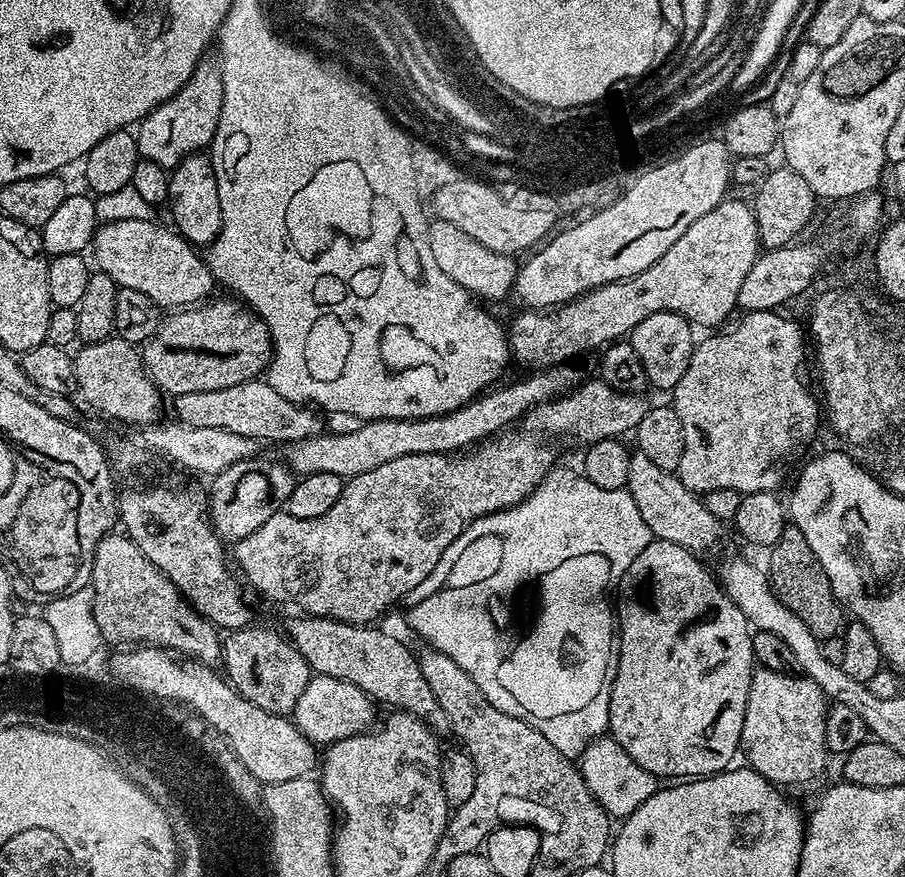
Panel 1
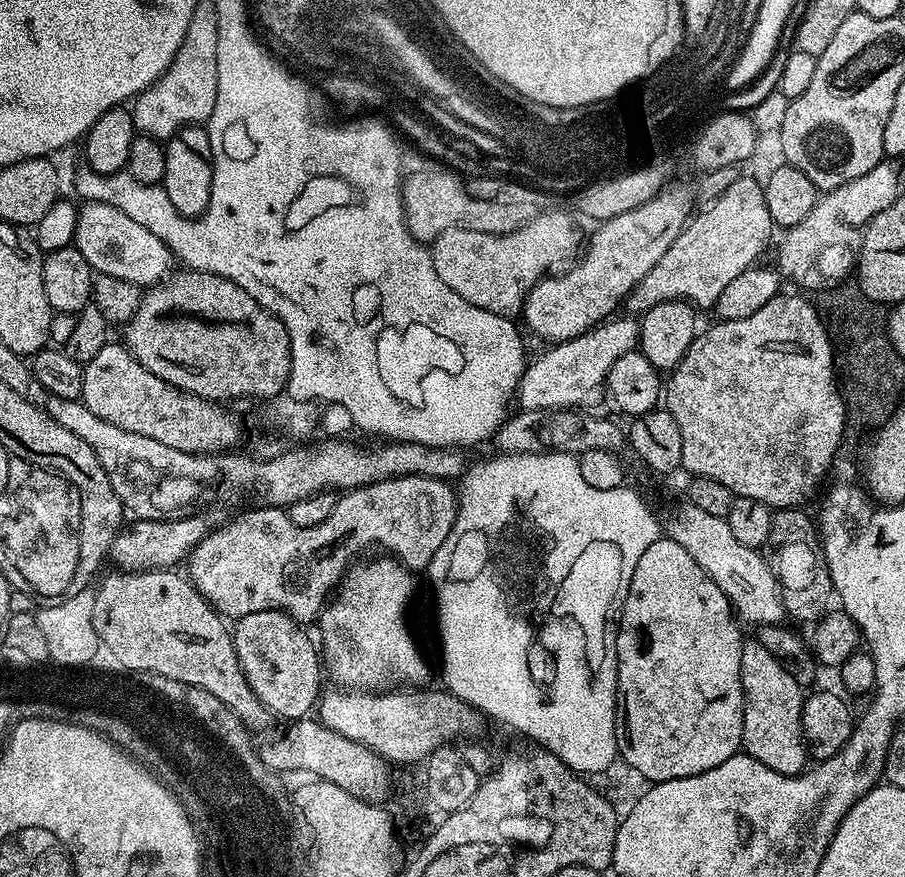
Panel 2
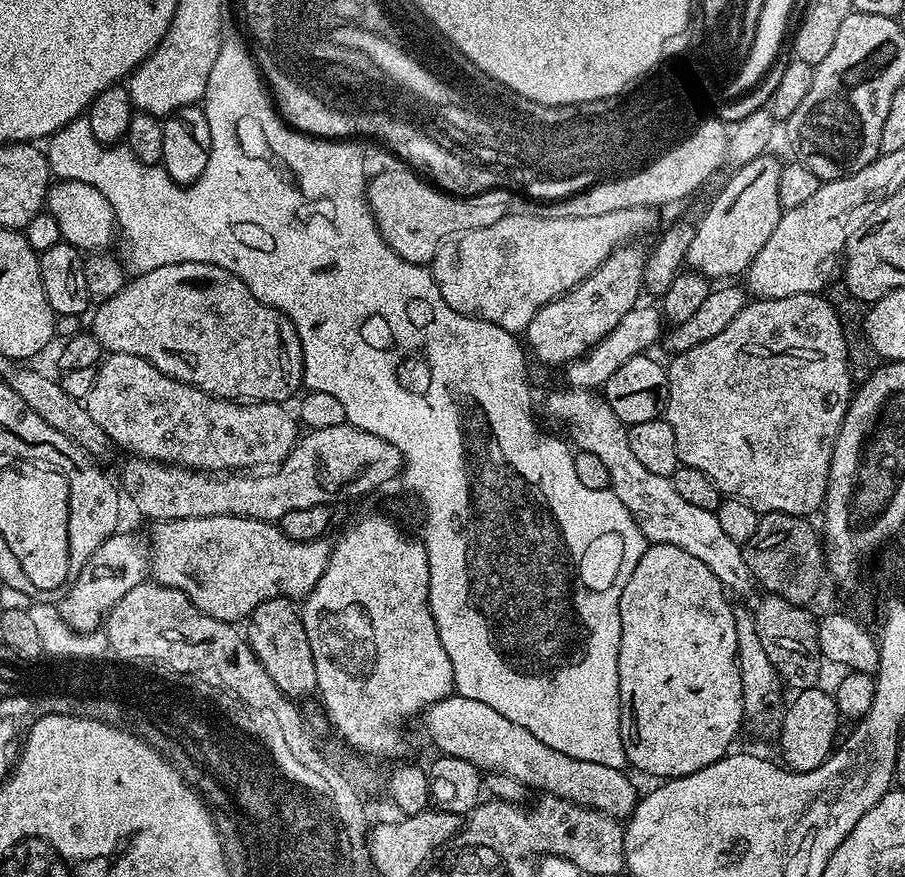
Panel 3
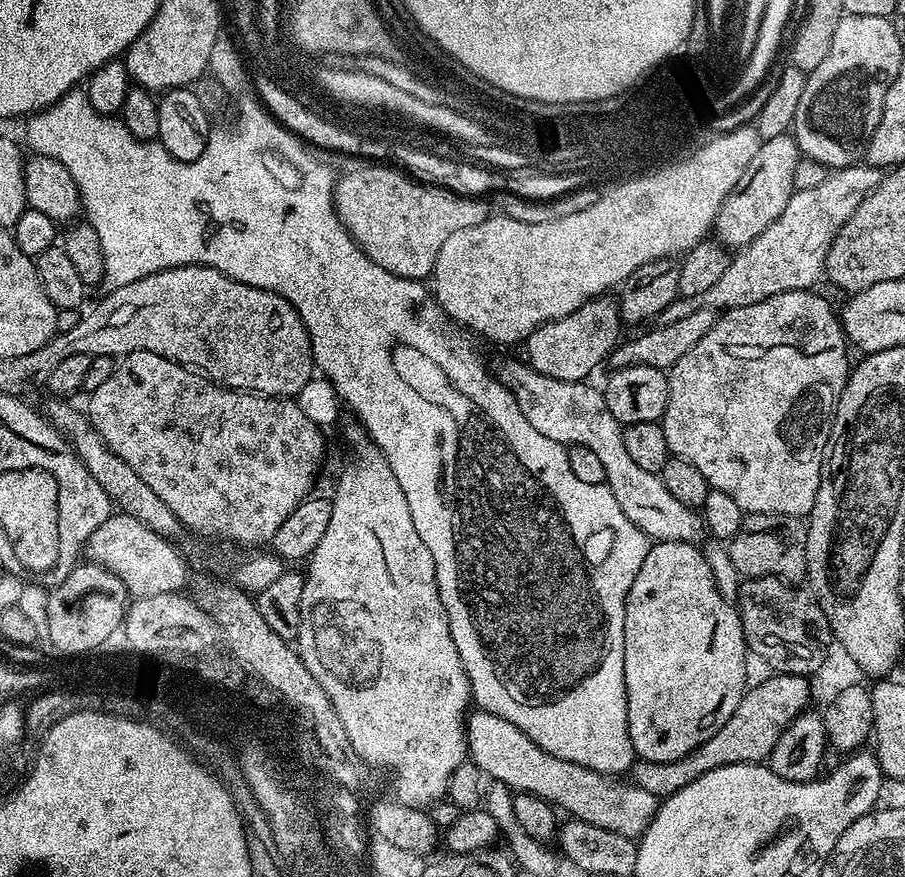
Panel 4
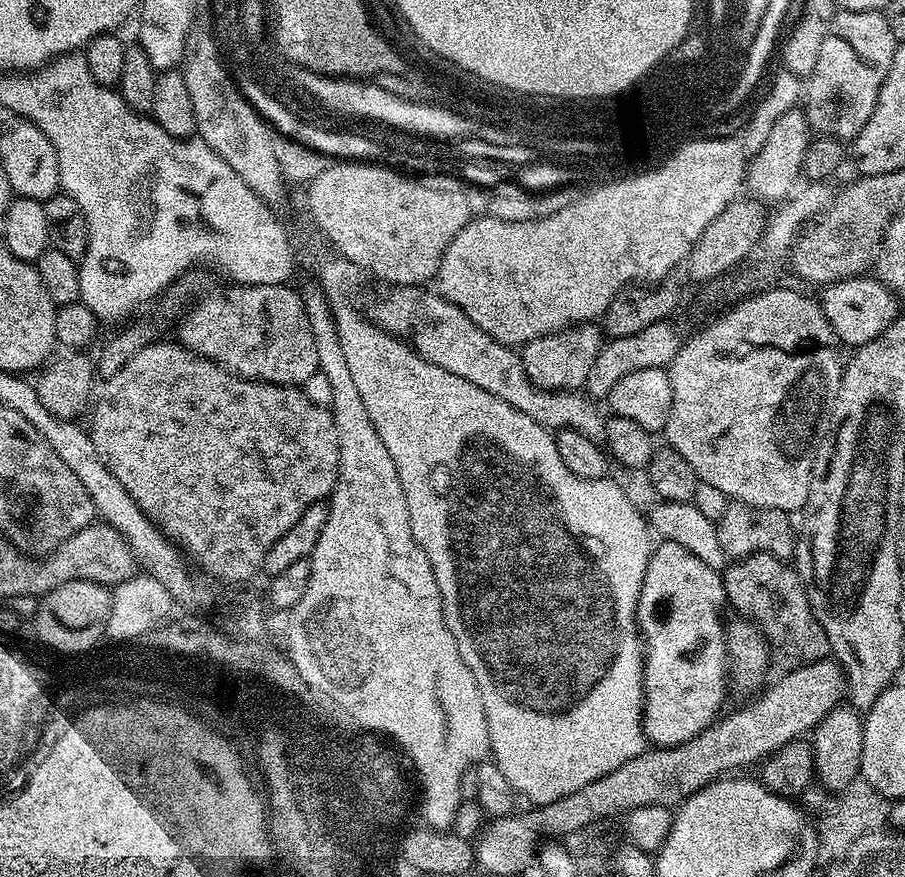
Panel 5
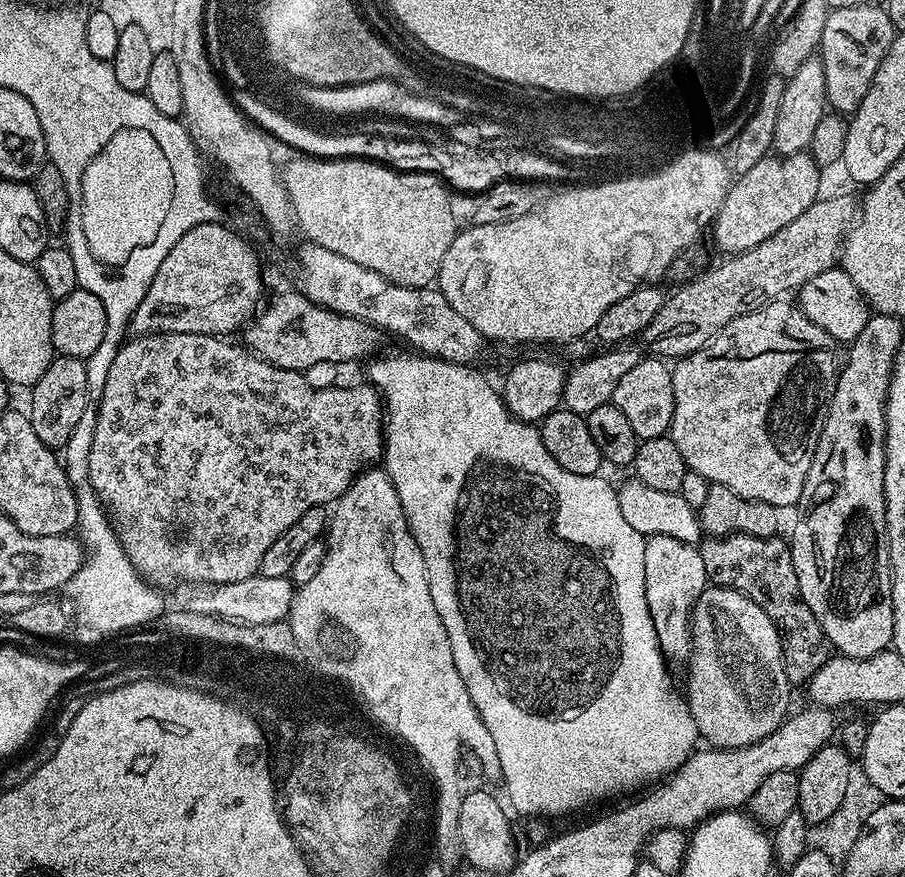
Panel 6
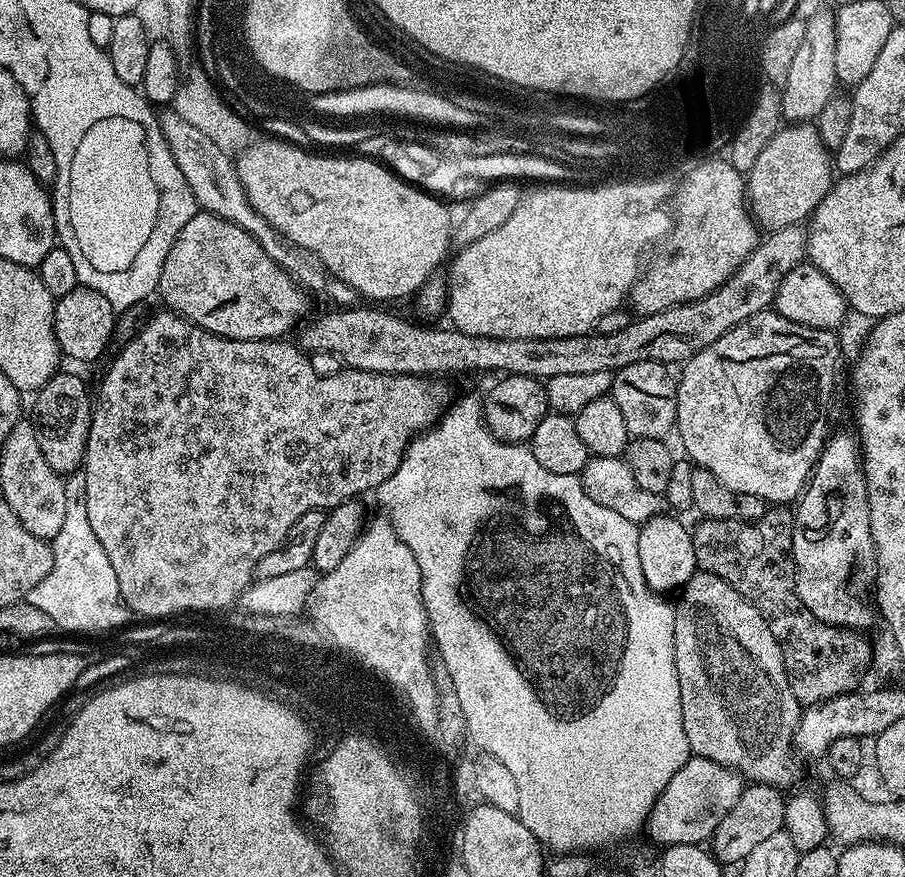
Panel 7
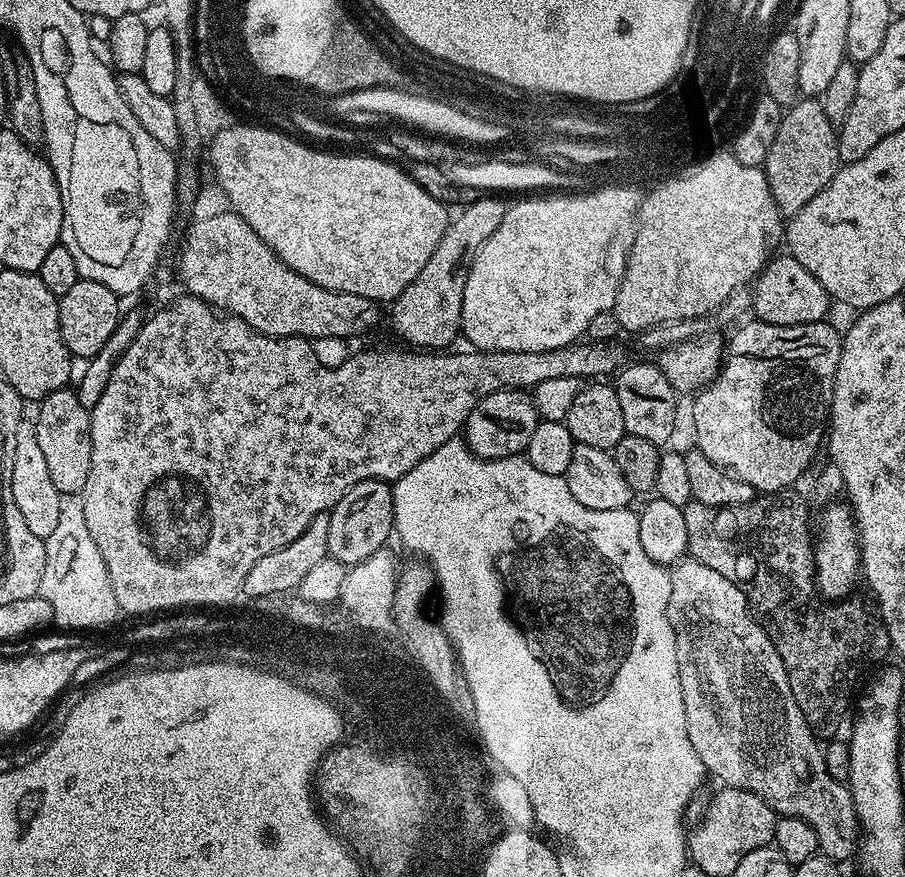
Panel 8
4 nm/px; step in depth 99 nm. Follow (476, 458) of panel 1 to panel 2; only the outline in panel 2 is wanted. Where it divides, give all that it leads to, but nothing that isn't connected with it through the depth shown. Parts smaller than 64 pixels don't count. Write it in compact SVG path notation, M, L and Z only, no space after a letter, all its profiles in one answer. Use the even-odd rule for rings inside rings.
M398 476L347 489L337 499L334 514L318 526L294 526L285 509L256 506L260 508L242 513L237 520L229 519L202 538L188 555L186 575L205 600L225 618L258 614L258 610L278 610L301 622L315 621L359 557L356 555L367 548L385 548L389 557L399 560L409 570L427 569L438 546L442 546L454 526L457 503L457 493L447 479Z

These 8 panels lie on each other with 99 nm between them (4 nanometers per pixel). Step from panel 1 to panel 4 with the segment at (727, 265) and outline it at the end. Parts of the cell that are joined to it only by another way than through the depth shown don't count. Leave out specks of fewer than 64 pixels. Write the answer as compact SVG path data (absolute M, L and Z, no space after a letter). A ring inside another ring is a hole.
M791 134L763 141L750 166L746 166L742 178L738 178L738 186L730 190L726 202L718 210L714 225L715 239L729 250L739 250L765 232L770 222L786 210L786 202L790 202L792 193L796 191L794 169L800 159L800 147Z

